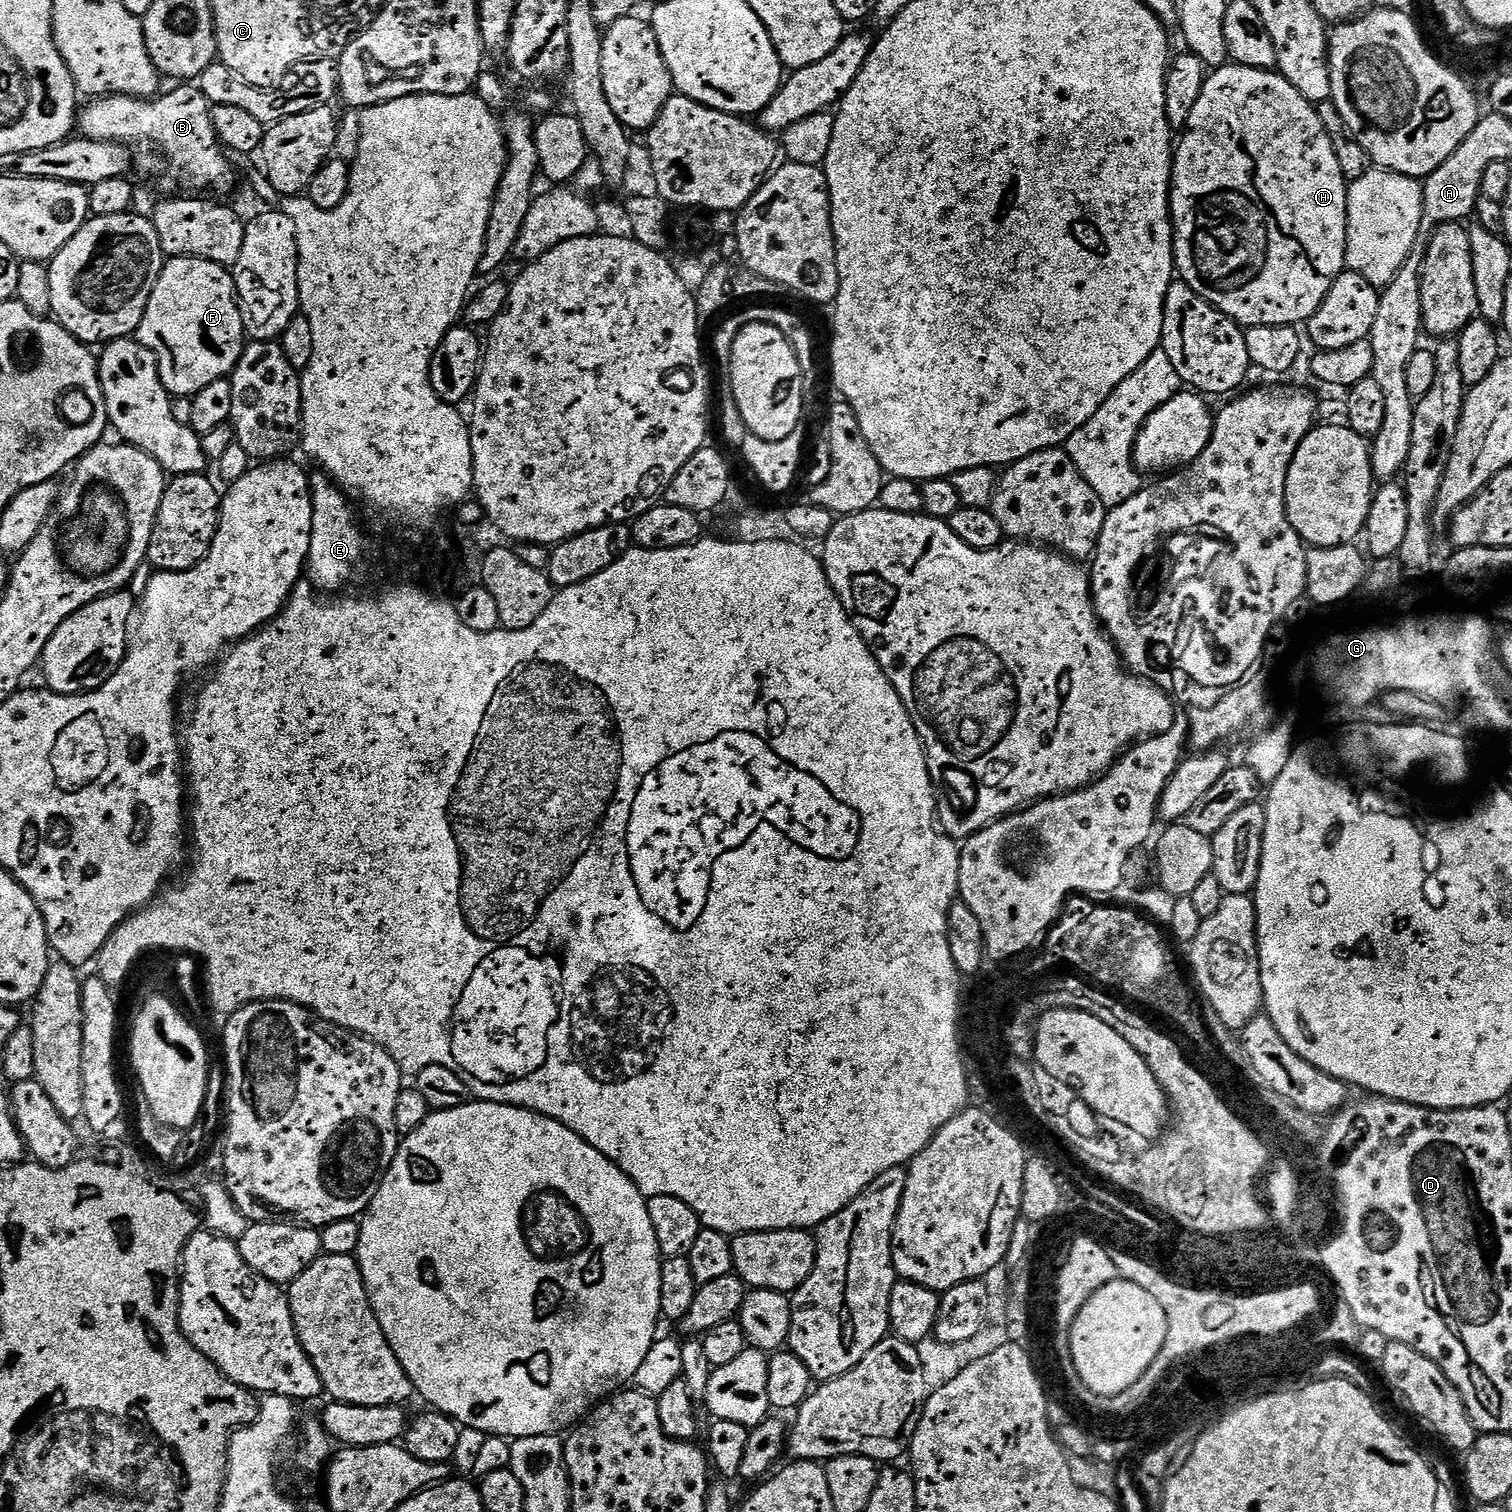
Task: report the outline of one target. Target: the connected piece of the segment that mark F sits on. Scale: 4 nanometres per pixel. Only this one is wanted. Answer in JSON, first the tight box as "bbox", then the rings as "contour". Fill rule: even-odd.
{"bbox":[146,256,246,397],"contour":[[[174,256],[165,263],[162,274],[158,278],[158,286],[154,286],[154,294],[150,294],[150,302],[146,306],[146,322],[168,322],[160,320],[160,316],[172,316],[172,382],[168,395],[194,397],[212,382],[231,377],[246,347],[244,330],[244,313],[240,311],[240,301],[236,298],[236,282],[232,273],[223,264],[215,264],[209,260],[199,260],[193,256]]]}

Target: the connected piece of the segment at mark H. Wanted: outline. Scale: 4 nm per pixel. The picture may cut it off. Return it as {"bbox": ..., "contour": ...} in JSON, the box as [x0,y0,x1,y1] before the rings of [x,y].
{"bbox":[1172,64,1348,330],"contour":[[[1224,64],[1215,69],[1205,80],[1202,94],[1183,129],[1172,158],[1172,253],[1176,256],[1176,272],[1183,283],[1188,284],[1206,302],[1220,309],[1247,330],[1254,326],[1303,325],[1311,318],[1326,298],[1330,286],[1337,276],[1345,271],[1346,265],[1346,222],[1348,221],[1348,186],[1342,166],[1338,166],[1338,154],[1334,154],[1332,139],[1324,129],[1324,119],[1320,117],[1317,105],[1312,104],[1285,76],[1276,70],[1258,70],[1250,66]]]}

